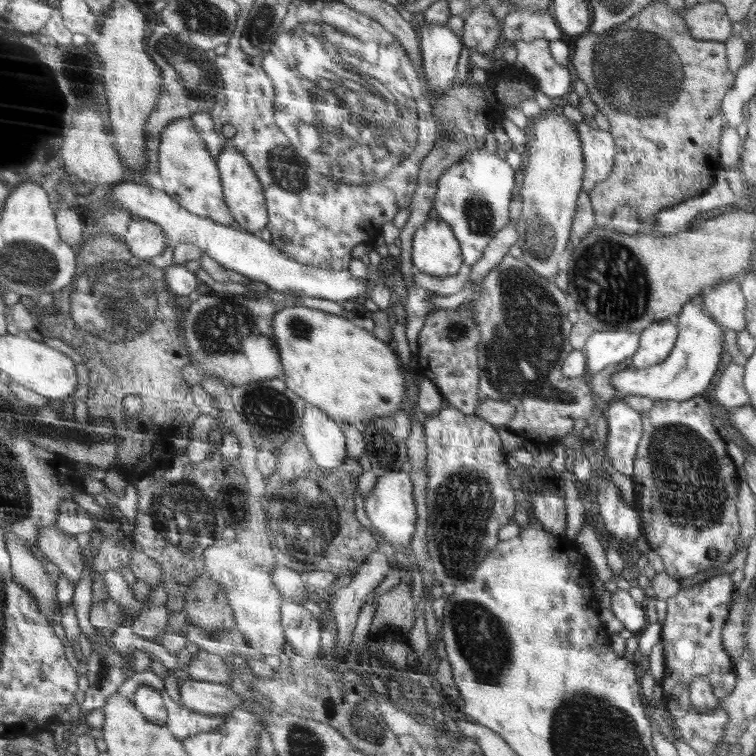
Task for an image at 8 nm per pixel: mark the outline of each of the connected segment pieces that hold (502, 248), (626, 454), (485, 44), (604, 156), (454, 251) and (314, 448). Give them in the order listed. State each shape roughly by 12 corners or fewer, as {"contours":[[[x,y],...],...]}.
{"contours":[[[517,224],[493,236],[484,255],[469,267],[480,283],[517,242]],[[622,396],[609,402],[606,456],[631,477],[643,433],[641,413]],[[482,4],[465,20],[462,44],[489,56],[502,36],[491,8]],[[588,120],[576,123],[586,140],[586,191],[609,178],[616,141]],[[427,219],[413,236],[421,273],[456,275],[460,245],[444,219]],[[321,408],[299,427],[322,469],[346,460],[344,430]]]}

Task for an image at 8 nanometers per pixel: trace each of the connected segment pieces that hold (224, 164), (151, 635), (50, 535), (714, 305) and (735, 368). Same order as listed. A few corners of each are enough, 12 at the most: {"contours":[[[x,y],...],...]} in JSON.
{"contours":[[[218,155],[236,228],[257,234],[269,222],[264,188],[247,156]],[[149,606],[129,620],[132,634],[148,641],[164,636],[169,610]],[[54,525],[37,543],[66,578],[79,580],[88,562],[76,536]],[[741,281],[704,292],[705,311],[724,328],[744,330]],[[727,364],[714,398],[728,410],[749,402],[745,368]]]}

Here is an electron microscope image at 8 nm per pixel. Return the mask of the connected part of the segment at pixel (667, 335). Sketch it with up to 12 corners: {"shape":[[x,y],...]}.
{"shape":[[666,319],[645,328],[632,367],[652,367],[668,358],[680,326]]}

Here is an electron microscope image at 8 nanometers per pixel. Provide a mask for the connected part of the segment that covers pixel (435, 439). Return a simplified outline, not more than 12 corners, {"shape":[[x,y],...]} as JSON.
{"shape":[[423,418],[427,550],[462,584],[517,505],[489,421]]}

